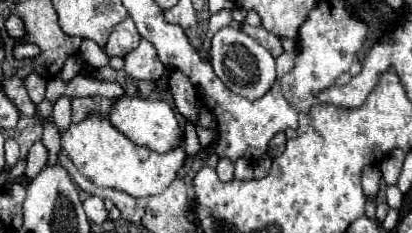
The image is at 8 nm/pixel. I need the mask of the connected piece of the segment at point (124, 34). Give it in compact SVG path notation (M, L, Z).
M125 18L113 28L113 34L109 38L109 46L105 46L105 52L109 56L125 56L131 50L135 50L141 42L141 34L135 28L135 22L131 18Z

